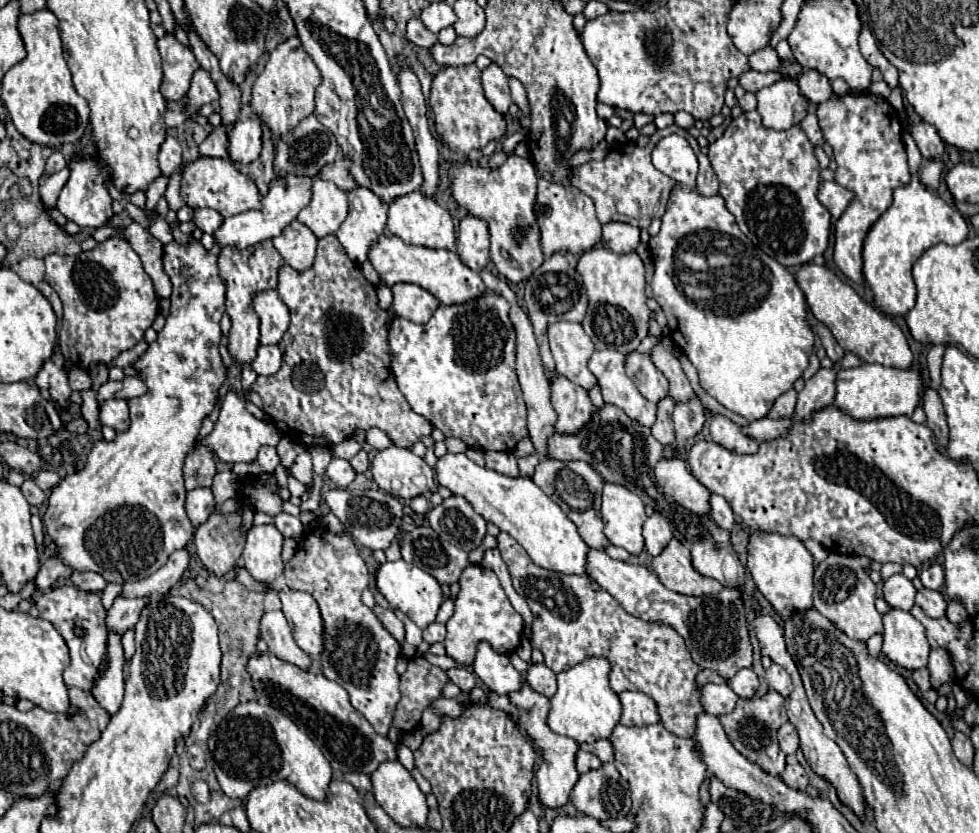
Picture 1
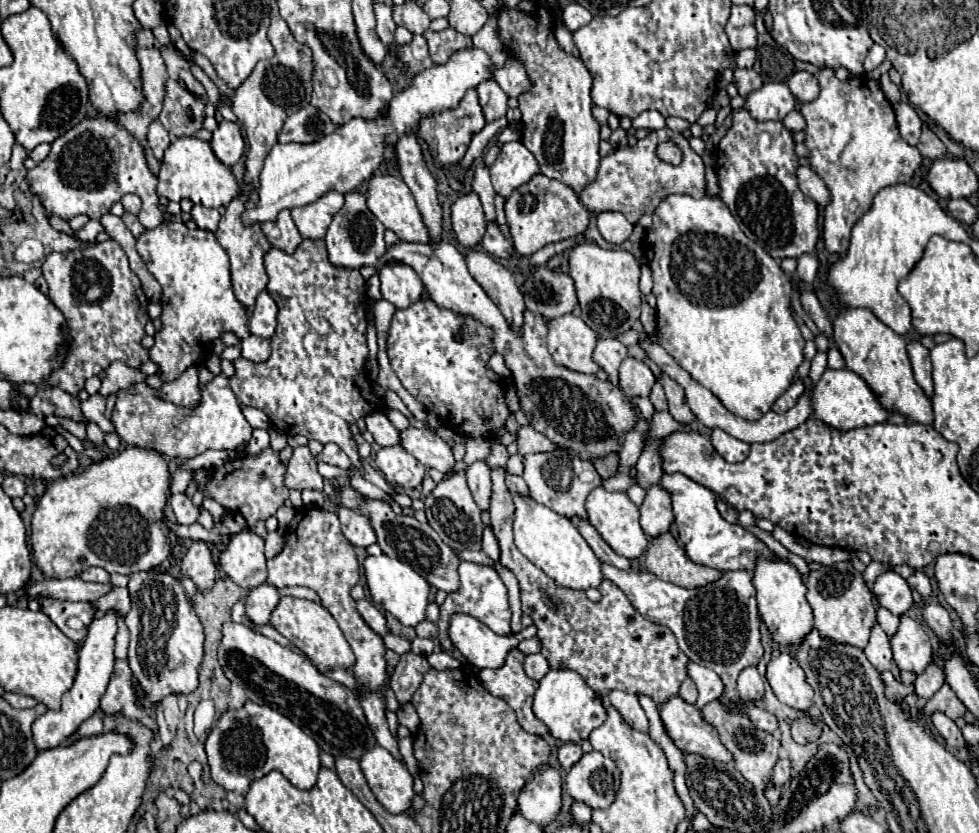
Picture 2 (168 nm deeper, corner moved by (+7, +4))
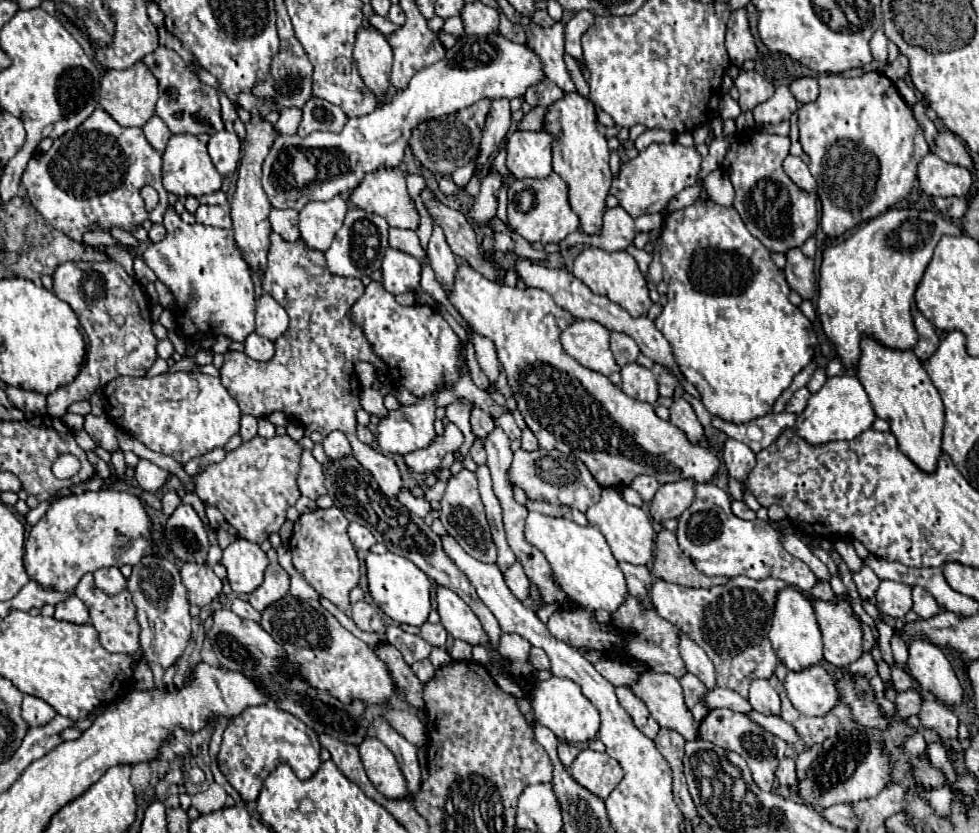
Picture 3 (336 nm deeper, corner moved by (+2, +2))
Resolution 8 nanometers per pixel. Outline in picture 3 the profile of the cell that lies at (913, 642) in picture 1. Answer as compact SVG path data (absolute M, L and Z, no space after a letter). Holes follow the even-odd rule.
M915 638L909 644L907 668L909 674L921 684L921 688L933 692L937 700L945 704L961 704L963 688L955 676L949 658L939 646Z

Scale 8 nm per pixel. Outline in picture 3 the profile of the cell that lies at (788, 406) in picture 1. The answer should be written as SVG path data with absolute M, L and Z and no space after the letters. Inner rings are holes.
M799 388L799 390L791 396L791 400L785 404L785 412L801 414L801 412L805 410L807 402L809 402L809 396L811 396L811 392L809 392L807 388Z

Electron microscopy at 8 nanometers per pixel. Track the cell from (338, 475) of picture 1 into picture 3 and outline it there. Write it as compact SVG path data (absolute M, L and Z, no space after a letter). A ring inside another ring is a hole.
M331 432L331 434L323 440L323 448L325 448L325 454L327 454L331 460L345 458L345 456L351 454L349 440L345 438L343 432Z

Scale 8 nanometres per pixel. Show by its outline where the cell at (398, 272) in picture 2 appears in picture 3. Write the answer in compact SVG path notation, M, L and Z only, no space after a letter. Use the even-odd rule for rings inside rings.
M389 248L383 258L383 286L391 294L405 294L419 290L421 262L411 254Z

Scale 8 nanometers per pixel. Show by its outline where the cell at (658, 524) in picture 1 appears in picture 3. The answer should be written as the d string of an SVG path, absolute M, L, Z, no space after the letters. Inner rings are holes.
M681 480L681 482L671 482L671 484L661 484L655 498L651 500L649 516L651 520L663 524L665 520L679 518L685 508L693 502L693 482L691 480Z

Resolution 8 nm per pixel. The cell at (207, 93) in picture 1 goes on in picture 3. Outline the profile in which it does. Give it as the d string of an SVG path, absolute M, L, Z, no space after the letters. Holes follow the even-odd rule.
M159 46L153 54L147 54L143 62L149 66L149 70L159 80L157 116L169 126L173 134L193 134L193 136L209 134L213 136L215 132L223 128L223 122L219 116L221 106L219 106L217 92L211 86L203 84L195 72L191 72L189 66L183 62L183 58L175 50L167 46Z

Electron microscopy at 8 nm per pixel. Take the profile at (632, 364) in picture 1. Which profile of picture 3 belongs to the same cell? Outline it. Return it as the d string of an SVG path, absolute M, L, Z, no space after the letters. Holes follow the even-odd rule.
M631 362L629 366L621 368L621 378L623 378L621 390L627 396L649 402L649 404L655 404L655 400L659 398L657 380L655 380L653 372L647 370L645 366L641 366L637 362Z

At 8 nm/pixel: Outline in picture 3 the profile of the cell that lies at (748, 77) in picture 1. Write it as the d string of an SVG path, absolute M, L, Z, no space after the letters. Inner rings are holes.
M739 68L739 76L735 78L735 88L739 90L738 103L743 112L753 110L757 104L769 100L775 92L773 84L763 80L755 70Z

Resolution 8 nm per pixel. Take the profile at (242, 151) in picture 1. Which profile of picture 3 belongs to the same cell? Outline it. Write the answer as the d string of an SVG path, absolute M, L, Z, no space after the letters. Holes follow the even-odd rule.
M221 130L221 132L213 134L207 148L209 148L209 156L211 156L215 168L223 176L237 170L237 164L241 160L241 140L237 138L235 132Z

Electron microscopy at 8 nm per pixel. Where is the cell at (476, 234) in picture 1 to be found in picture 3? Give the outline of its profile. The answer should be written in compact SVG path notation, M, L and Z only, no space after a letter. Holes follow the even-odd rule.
M499 172L489 174L483 184L481 184L481 192L475 198L473 206L469 208L469 218L477 224L477 226L489 226L491 220L495 218L495 210L497 210L497 192L503 186L503 180L499 176Z

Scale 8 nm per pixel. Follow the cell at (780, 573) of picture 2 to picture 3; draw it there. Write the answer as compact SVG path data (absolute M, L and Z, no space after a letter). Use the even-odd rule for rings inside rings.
M787 586L779 590L777 602L775 602L775 616L771 622L769 640L773 644L773 650L777 658L789 668L789 670L803 670L807 666L817 664L823 658L823 644L821 644L821 630L817 626L817 618L811 606L811 600L803 596L797 588Z

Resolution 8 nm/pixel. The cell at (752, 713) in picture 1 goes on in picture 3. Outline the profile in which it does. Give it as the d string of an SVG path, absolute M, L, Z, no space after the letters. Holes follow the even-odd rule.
M717 708L717 710L711 710L707 714L707 718L701 722L699 738L707 740L707 742L713 742L715 746L721 746L725 750L731 750L731 752L737 752L739 756L743 756L747 766L749 766L749 770L751 770L751 774L753 774L755 784L761 790L771 790L773 780L775 780L777 764L781 762L781 758L785 758L785 750L787 750L785 740L781 740L775 734L763 730L749 716L733 712L733 710L727 710L727 708Z

